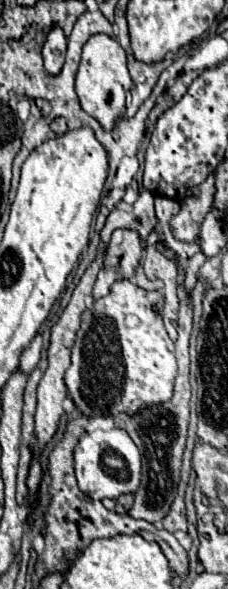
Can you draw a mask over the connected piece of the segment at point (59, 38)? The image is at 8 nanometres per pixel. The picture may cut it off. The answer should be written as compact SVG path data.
M52 24L44 48L42 48L42 56L44 56L44 68L48 74L58 74L58 70L64 64L64 54L66 54L66 36L62 32L62 28L58 28L56 24Z

